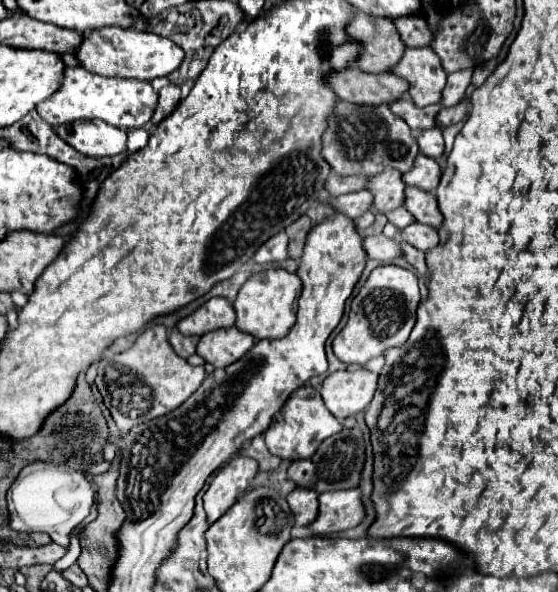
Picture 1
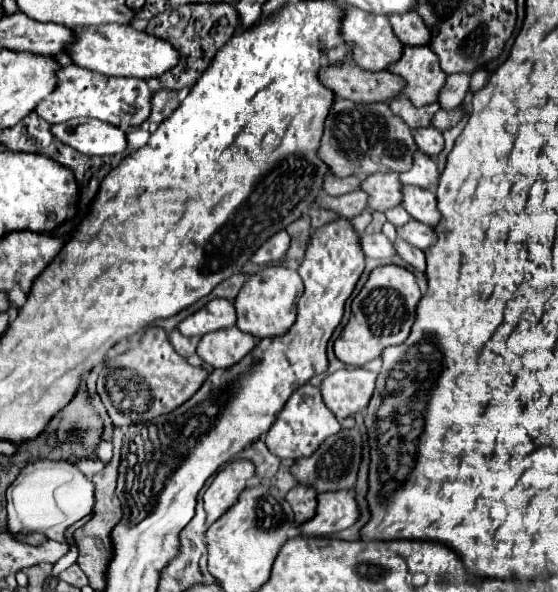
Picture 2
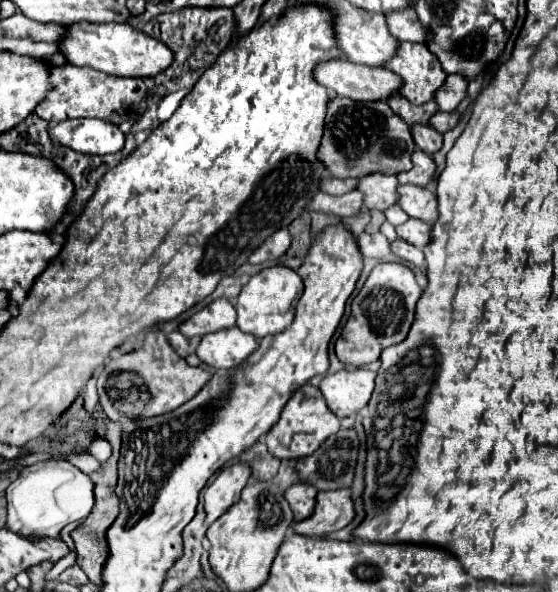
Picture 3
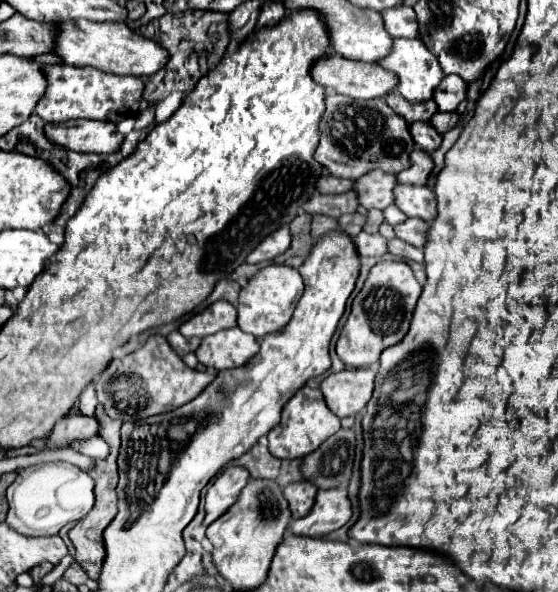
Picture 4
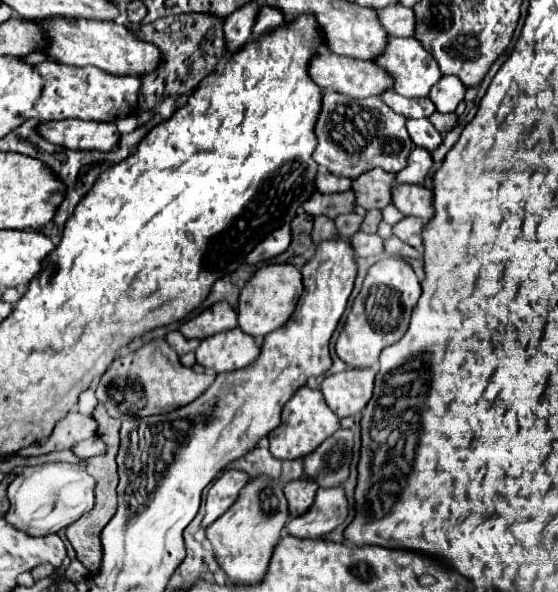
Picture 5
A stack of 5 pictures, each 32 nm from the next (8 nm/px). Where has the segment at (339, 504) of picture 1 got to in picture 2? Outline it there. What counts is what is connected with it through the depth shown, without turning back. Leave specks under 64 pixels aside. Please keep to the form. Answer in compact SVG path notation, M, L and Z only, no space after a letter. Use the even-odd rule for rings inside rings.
M336 490L318 494L318 508L312 520L300 524L306 536L330 536L352 526L358 520L358 506L354 490Z

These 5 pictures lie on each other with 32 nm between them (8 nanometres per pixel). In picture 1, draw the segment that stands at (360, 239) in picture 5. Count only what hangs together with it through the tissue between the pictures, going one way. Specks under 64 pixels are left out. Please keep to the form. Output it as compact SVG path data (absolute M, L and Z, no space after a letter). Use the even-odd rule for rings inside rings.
M384 234L366 236L366 238L364 238L364 250L366 250L366 256L368 256L368 258L380 260L380 262L392 262L394 258L402 256L398 242L386 238Z

